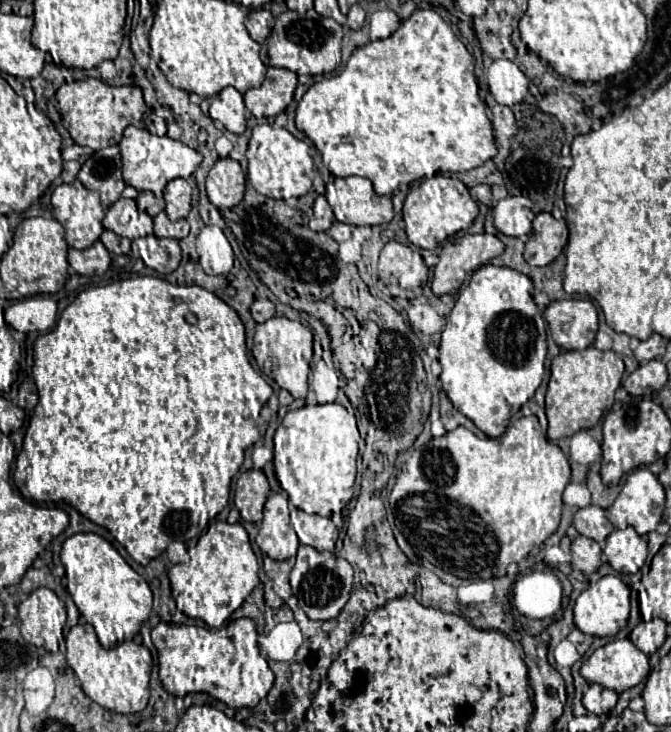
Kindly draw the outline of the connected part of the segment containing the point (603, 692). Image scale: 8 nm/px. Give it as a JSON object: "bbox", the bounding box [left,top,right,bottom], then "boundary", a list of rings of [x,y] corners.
{"bbox":[582,685,618,715],"boundary":[[[590,685],[590,689],[584,693],[582,701],[590,713],[608,715],[618,701],[618,693],[612,689],[606,689],[602,685]]]}

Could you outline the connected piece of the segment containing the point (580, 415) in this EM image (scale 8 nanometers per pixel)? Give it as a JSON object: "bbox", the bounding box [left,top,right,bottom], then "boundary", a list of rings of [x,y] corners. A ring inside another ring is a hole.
{"bbox":[546,345,624,439],"boundary":[[[592,345],[582,351],[564,351],[554,357],[546,391],[547,436],[560,439],[574,435],[580,429],[594,427],[604,411],[612,407],[614,393],[621,386],[624,371],[624,361],[618,353],[600,351]]]}

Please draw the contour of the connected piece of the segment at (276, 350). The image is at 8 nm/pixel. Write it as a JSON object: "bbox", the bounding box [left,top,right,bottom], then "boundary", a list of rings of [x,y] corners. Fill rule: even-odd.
{"bbox":[252,317,312,399],"boundary":[[[272,317],[264,323],[256,325],[252,355],[260,367],[260,371],[272,377],[282,389],[290,391],[294,399],[304,399],[308,393],[308,373],[310,373],[310,357],[312,357],[312,331],[300,321],[292,321],[286,317]]]}

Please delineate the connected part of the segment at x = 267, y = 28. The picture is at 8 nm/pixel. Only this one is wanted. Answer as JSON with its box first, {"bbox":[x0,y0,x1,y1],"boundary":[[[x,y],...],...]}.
{"bbox":[246,9,274,43],"boundary":[[[254,9],[248,13],[248,19],[246,19],[246,29],[250,33],[250,37],[256,41],[256,43],[262,43],[266,41],[266,37],[270,35],[274,27],[274,17],[270,11],[266,9]]]}

